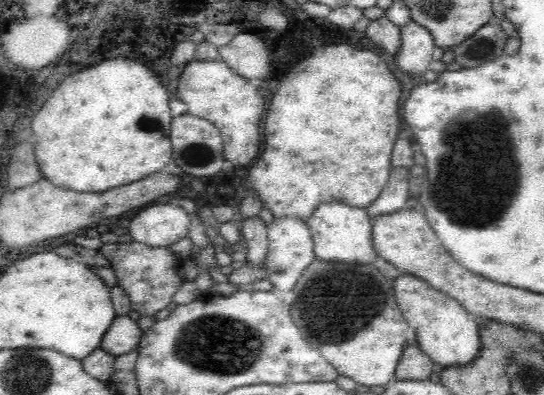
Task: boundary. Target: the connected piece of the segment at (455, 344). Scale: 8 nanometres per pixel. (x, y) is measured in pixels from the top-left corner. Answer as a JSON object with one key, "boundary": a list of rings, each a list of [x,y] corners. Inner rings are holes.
{"boundary":[[[400,273],[393,280],[393,289],[398,308],[412,329],[416,331],[416,342],[433,364],[446,366],[468,366],[482,352],[479,326],[470,319],[469,312],[446,293],[432,288],[422,278]]]}

